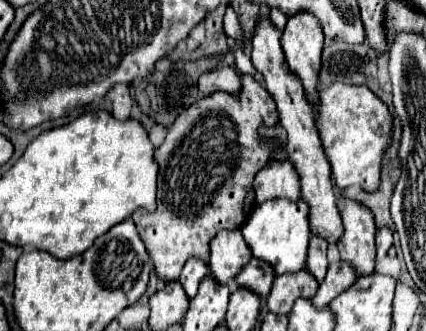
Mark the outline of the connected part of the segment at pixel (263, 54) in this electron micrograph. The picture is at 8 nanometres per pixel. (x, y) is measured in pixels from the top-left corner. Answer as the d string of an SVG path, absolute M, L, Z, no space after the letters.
M259 19L259 23L255 25L255 35L251 37L251 45L253 45L253 53L251 53L253 67L263 75L265 87L277 103L279 123L287 131L287 155L301 181L301 199L309 205L311 235L319 235L327 243L337 243L343 235L343 223L335 205L335 193L331 185L331 167L315 127L313 107L309 105L305 97L305 89L299 77L293 75L285 63L285 55L281 49L281 31L273 25L271 19Z

